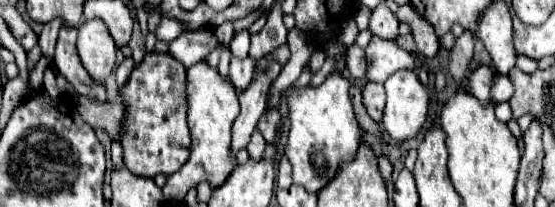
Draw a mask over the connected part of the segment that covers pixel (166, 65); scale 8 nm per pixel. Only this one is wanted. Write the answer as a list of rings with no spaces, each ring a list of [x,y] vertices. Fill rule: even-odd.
[[[147,53],[141,65],[133,69],[129,81],[121,89],[121,95],[127,103],[127,121],[121,141],[123,159],[125,167],[135,175],[173,175],[173,171],[179,171],[189,159],[185,71],[187,69],[171,55]]]

